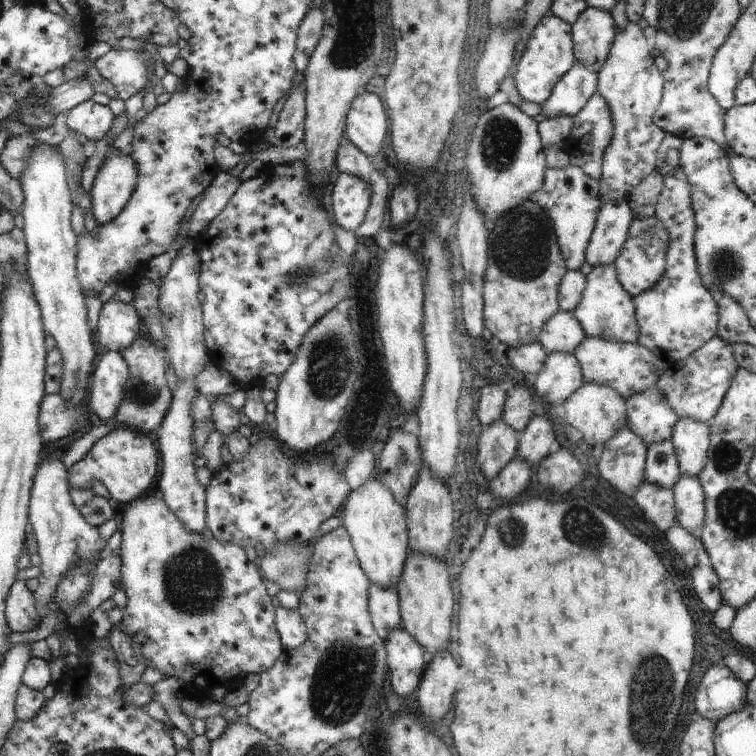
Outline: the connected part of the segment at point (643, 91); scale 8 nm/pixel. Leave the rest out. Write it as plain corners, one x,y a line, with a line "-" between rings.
629,22
624,31
617,32
605,65
597,75
597,92
605,98
614,123
614,134
609,147
604,151
601,177
598,180
601,201
608,204
622,199
628,200
629,192
636,188
643,178
656,172
656,150
666,136
666,131
656,126
653,121
663,95
663,76
654,63
651,41
644,37
643,24
635,25

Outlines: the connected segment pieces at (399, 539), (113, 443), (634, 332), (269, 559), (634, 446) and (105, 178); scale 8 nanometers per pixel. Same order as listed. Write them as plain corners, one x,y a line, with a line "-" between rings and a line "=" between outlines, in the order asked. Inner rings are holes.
374,475
348,493
339,515
369,581
382,588
396,589
410,548
407,545
409,538
405,508
394,498
392,491
=
124,425
115,427
96,440
87,455
70,464
68,474
72,489
93,490
93,481
98,481
106,486
113,502
123,505
149,491
148,486
158,473
158,452
151,435
=
598,265
587,275
582,300
573,310
586,337
601,337
610,342
638,343
639,328
636,320
635,302
618,282
616,267
=
277,544
269,553
259,553
257,565
264,580
276,582
280,590
301,592
306,588
307,566
311,557
306,547
=
624,426
604,447
599,462
602,478
624,496
634,496
645,481
647,446
=
113,148
110,159
97,172
91,188
92,206
89,211
98,225
109,223
124,210
136,179
133,158
129,154
122,156

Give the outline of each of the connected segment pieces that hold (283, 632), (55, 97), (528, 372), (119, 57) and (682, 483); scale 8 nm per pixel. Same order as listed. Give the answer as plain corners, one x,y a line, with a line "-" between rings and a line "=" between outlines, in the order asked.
282,605
275,608
275,627
279,632
285,652
300,648
307,637
307,626
297,609
288,609
=
88,77
66,81
59,87
52,88
51,97
45,109
56,117
60,112
70,110
77,104
90,100
94,93
96,93
95,88
=
539,342
508,349
505,356
511,366
531,383
543,371
547,359
547,354
=
112,49
94,62
97,71
116,87
119,98
124,101
142,90
148,82
142,51
=
681,476
672,490
677,523
686,532
698,536
705,519
705,496
700,481
694,477

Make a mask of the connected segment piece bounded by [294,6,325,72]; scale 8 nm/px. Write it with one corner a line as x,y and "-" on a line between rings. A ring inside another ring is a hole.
314,6
306,13
305,18
302,19
297,34
297,49
294,55
296,70
305,72
311,52
318,44
324,23
325,18
322,14
322,9

